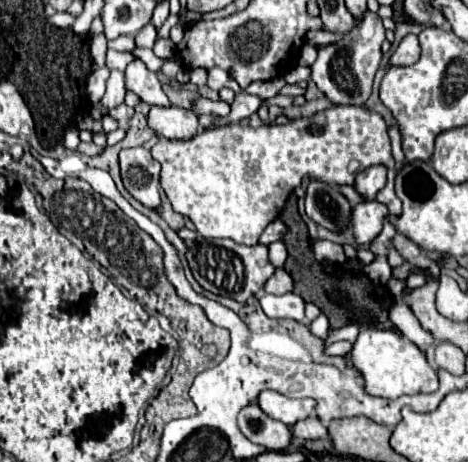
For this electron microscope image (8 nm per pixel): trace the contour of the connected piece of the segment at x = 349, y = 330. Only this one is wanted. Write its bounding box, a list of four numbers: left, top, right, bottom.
[328,325,360,343]

